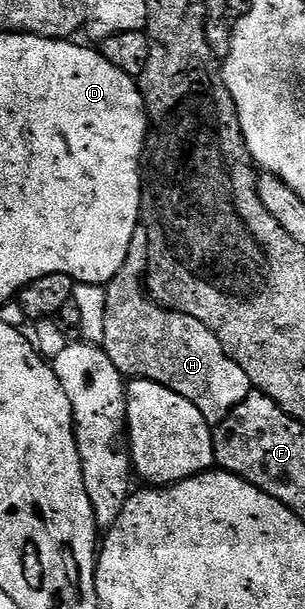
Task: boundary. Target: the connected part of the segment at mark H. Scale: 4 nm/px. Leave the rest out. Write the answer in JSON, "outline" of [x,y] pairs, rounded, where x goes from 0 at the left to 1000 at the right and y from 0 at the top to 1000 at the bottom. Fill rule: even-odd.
{"outline":[[[456,368],[403,440],[344,470],[351,527],[338,537],[338,571],[400,619],[482,622],[561,637],[626,657],[689,698],[711,698],[826,645],[820,621],[672,532],[610,514],[525,502],[489,488],[469,445],[485,414],[489,383]]]}

